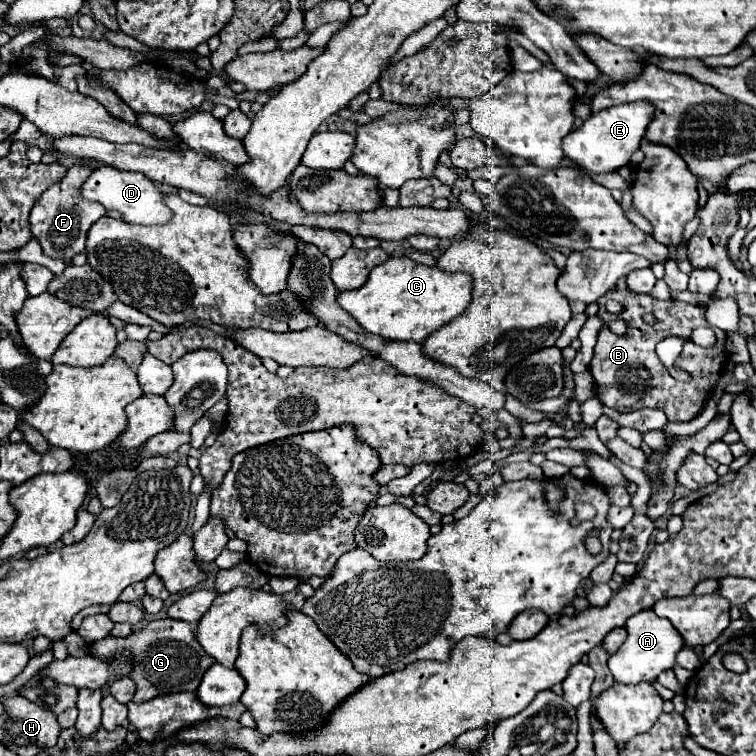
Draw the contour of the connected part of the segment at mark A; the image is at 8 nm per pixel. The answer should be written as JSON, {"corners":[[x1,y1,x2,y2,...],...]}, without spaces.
{"corners":[[647,609,647,611,631,615,627,619,625,629,627,629,625,643,619,647,615,655,609,657,609,669,617,683,635,685,641,681,655,681,661,671,675,667,675,655,681,651,685,641,679,635,679,631,675,631,669,619,661,619,651,609]]}

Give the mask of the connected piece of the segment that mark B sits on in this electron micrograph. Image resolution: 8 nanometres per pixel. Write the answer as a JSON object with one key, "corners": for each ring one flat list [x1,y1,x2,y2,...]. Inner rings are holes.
{"corners":[[607,291,601,297,601,301,607,301,607,299,621,301,627,307,627,311,623,311,623,315,613,315,601,303,599,315,605,319,605,323,609,323,613,319,623,319,627,323,627,333,615,335,609,329,601,329,601,333,599,333,593,361,589,367,589,371,595,379,595,385,597,385,595,393,597,393,599,401,621,413,633,413,643,407,653,407,653,409,661,409,669,421,695,419,701,413,703,403,709,397,709,391,719,381,723,365,727,363,727,351,725,351,727,333,717,329,717,343,709,349,703,349,703,347,695,345,689,337,695,327,707,325,705,307,689,305,689,303,681,303,681,301,673,301,673,299,659,301,649,295,635,295,631,291],[643,313,653,313,657,317,657,323,647,325,643,321],[671,335,685,339,683,353,675,361,675,367,689,371,693,375,691,383,679,383,677,379,673,379,669,375,667,367,659,361,659,357,655,353,655,345]]}

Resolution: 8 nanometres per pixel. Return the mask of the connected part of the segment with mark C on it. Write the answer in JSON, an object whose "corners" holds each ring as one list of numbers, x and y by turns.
{"corners":[[389,257,377,265,369,281,355,289,339,293,339,305,369,333,391,341,417,341,423,343,433,331,449,323,471,301,473,279,467,273,447,273,437,265,421,265,409,257]]}

